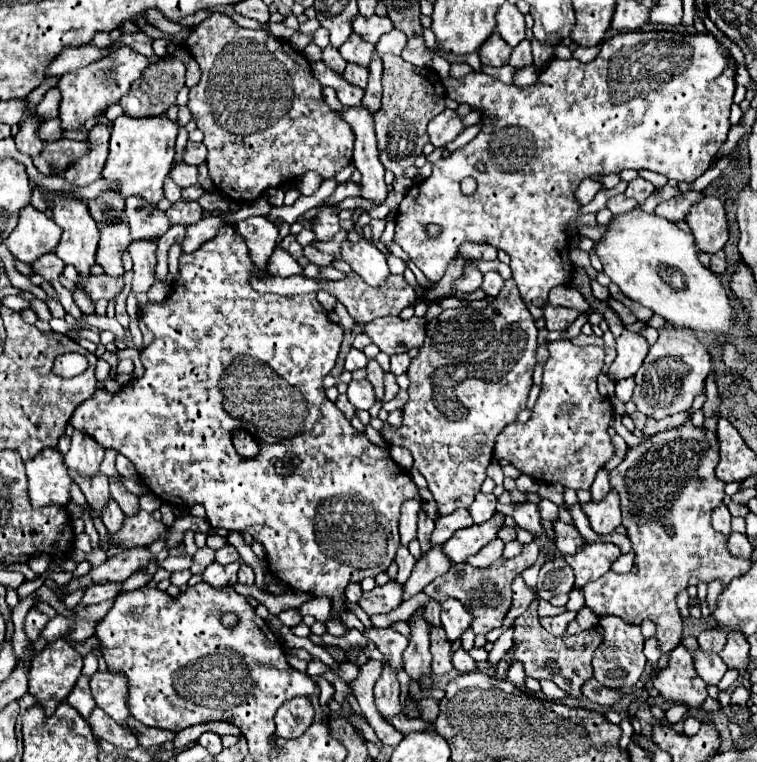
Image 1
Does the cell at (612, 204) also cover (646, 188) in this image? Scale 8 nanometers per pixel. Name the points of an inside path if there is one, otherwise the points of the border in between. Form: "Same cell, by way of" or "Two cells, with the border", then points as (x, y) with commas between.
Two cells, with the border (625, 193), (629, 198), (634, 198), (640, 205)

